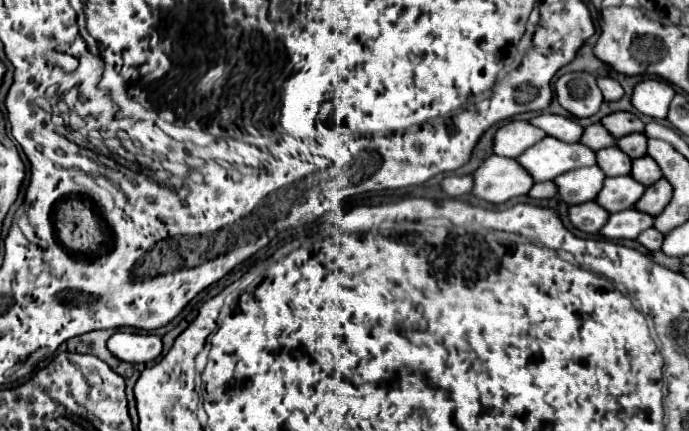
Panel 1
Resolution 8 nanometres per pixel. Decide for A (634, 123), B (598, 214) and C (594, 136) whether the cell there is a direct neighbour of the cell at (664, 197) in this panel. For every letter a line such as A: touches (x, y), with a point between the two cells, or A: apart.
A: apart
B: apart
C: apart

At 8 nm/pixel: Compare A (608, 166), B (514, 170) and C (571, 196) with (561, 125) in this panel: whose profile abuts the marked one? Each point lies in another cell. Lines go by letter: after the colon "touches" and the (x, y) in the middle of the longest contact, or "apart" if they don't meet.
A: apart
B: apart
C: apart

